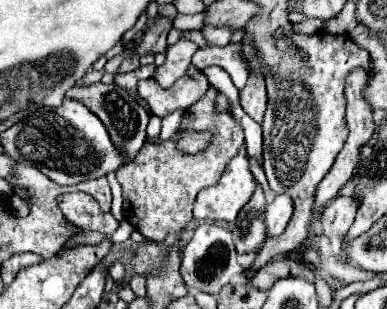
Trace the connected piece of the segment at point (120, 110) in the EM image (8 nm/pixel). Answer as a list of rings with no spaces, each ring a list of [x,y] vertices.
[[[94,83],[90,87],[72,87],[66,97],[72,97],[72,99],[78,99],[82,101],[92,113],[96,113],[100,117],[100,121],[106,125],[108,129],[108,135],[114,143],[116,149],[120,149],[120,155],[124,155],[124,163],[130,163],[136,153],[140,151],[140,147],[144,145],[144,139],[146,139],[146,125],[148,125],[148,119],[150,115],[146,113],[146,109],[142,105],[138,105],[138,101],[126,91],[122,89],[120,85],[116,83],[110,83],[110,85],[104,85],[104,83]]]

